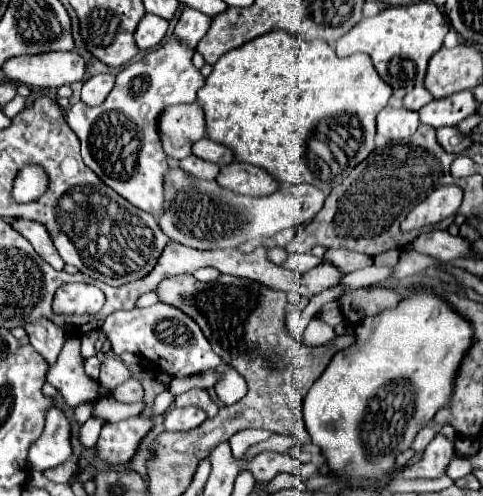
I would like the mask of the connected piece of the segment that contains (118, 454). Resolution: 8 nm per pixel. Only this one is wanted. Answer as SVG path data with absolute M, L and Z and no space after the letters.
M137 417L119 423L105 423L97 441L97 455L111 465L127 463L149 429L151 421Z

